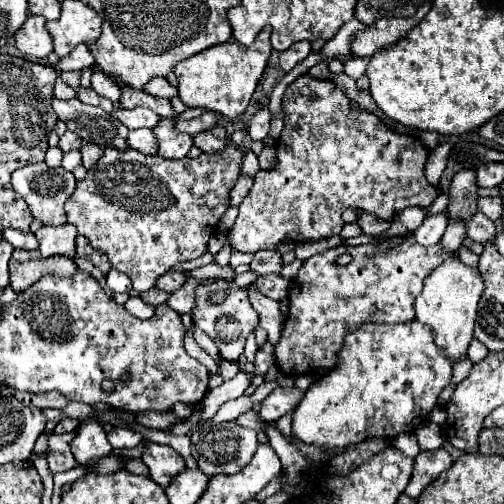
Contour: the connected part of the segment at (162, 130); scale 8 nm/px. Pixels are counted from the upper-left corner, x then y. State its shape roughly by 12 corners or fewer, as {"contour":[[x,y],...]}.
{"contour":[[172,118],[154,128],[162,158],[186,158],[192,136],[176,130]]}

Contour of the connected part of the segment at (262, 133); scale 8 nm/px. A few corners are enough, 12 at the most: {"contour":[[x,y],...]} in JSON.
{"contour":[[268,110],[252,116],[248,134],[252,140],[268,136]]}

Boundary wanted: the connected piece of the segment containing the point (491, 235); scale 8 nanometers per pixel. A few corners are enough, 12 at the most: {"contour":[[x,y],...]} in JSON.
{"contour":[[476,212],[466,224],[466,236],[486,246],[496,238],[496,226]]}

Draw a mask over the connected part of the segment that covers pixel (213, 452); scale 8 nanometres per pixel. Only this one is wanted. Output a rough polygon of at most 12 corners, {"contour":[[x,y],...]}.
{"contour":[[234,422],[192,434],[192,458],[208,476],[232,476],[258,438]]}

